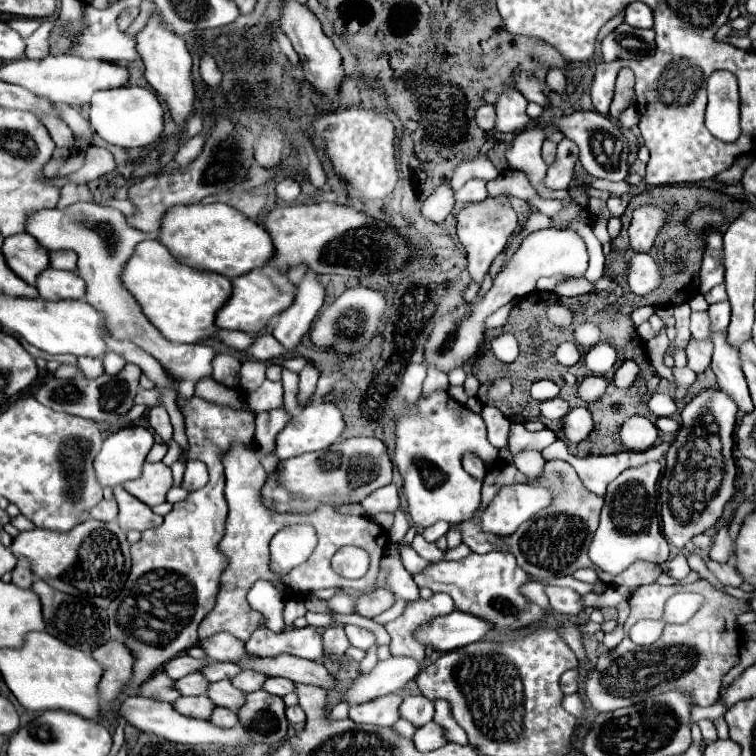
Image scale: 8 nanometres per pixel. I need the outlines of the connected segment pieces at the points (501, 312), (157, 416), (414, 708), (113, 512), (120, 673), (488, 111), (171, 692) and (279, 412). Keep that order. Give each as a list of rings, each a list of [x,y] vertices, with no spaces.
[[[507,303],[507,305],[503,305],[501,309],[497,309],[497,311],[489,317],[489,321],[487,321],[487,329],[499,329],[499,327],[503,327],[505,321],[507,321],[507,317],[509,317],[511,307],[513,307],[513,303]]]
[[[157,405],[149,411],[149,425],[155,433],[161,435],[161,439],[167,443],[171,437],[173,437],[173,427],[171,427],[171,421],[169,421],[169,413],[165,411],[163,405]]]
[[[409,695],[403,699],[399,713],[403,719],[413,723],[415,727],[423,727],[433,719],[433,703],[423,695],[415,695],[415,697]]]
[[[103,499],[101,503],[97,503],[91,509],[91,517],[99,519],[99,521],[115,521],[117,519],[117,503],[115,503],[115,499],[111,499],[111,501]]]
[[[107,641],[105,645],[93,651],[93,657],[101,665],[105,665],[105,673],[99,685],[101,701],[105,703],[115,701],[121,695],[123,687],[131,681],[133,665],[135,665],[133,651],[125,647],[121,641]]]
[[[483,105],[475,111],[475,123],[483,131],[491,131],[495,125],[495,107],[493,105]]]
[[[157,671],[151,679],[147,679],[141,687],[139,687],[139,695],[157,699],[157,701],[177,701],[181,697],[181,693],[175,689],[175,681],[171,677],[167,677],[163,671]]]
[[[275,409],[267,413],[259,413],[255,421],[255,443],[259,455],[269,455],[275,451],[275,437],[287,425],[289,415],[285,409]]]

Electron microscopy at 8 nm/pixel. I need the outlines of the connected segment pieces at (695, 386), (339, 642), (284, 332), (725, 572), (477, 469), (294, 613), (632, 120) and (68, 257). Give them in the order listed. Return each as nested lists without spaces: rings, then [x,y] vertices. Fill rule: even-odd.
[[[708,367],[701,374],[701,379],[699,376],[700,375],[697,375],[695,382],[688,389],[688,392],[687,392],[687,395],[685,396],[685,398],[683,398],[682,400],[677,400],[677,402],[676,402],[677,411],[674,413],[674,415],[671,416],[671,418],[673,418],[677,421],[680,421],[681,411],[683,410],[685,405],[687,405],[687,403],[689,403],[689,401],[691,401],[691,399],[697,393],[699,393],[699,391],[701,391],[702,389],[705,389],[705,388],[709,388],[709,387],[713,387],[713,388],[718,387],[717,381],[716,381],[716,376],[710,367]]]
[[[331,625],[325,629],[323,633],[323,649],[325,653],[335,653],[335,655],[341,655],[347,651],[349,647],[349,639],[343,631],[343,625]]]
[[[307,271],[303,281],[299,283],[297,301],[279,317],[279,323],[273,329],[273,337],[285,347],[293,349],[301,337],[309,331],[317,311],[325,301],[325,285],[319,281],[315,271]]]
[[[707,561],[709,571],[723,583],[723,585],[731,585],[731,587],[739,587],[743,581],[741,577],[737,577],[737,569],[733,569],[733,565],[727,563],[717,563],[717,561]]]
[[[475,453],[463,455],[463,467],[465,467],[467,473],[473,475],[473,477],[479,477],[479,479],[485,477],[485,463],[483,463],[483,459],[477,457]]]
[[[289,599],[287,605],[285,605],[285,611],[283,611],[283,615],[285,615],[285,625],[287,625],[287,627],[293,627],[293,621],[295,621],[299,615],[303,615],[305,611],[307,611],[307,609],[305,609],[305,605],[303,605],[301,599]]]
[[[629,107],[629,109],[625,109],[621,115],[621,125],[625,127],[625,129],[631,129],[631,127],[635,127],[637,123],[639,123],[639,113],[637,113],[637,109],[635,107]]]
[[[51,251],[51,267],[55,269],[77,269],[77,255],[73,251]]]

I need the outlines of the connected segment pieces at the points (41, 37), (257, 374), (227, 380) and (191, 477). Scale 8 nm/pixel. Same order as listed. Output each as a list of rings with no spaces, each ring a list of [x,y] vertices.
[[[43,21],[43,23],[41,23],[41,29],[37,29],[37,33],[33,33],[33,35],[25,41],[25,43],[27,43],[25,57],[29,57],[29,59],[43,59],[43,57],[49,55],[47,37],[49,37],[51,27],[53,27],[53,23]]]
[[[245,361],[241,367],[241,391],[251,393],[265,381],[265,365],[257,361]]]
[[[217,355],[213,361],[213,379],[225,387],[239,385],[241,361],[235,355]]]
[[[187,461],[187,469],[185,469],[181,487],[185,491],[197,491],[203,485],[207,485],[207,481],[209,481],[209,475],[207,475],[205,465],[201,461]]]

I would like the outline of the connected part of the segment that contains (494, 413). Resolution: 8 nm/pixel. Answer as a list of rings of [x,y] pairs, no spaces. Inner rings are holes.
[[[491,405],[483,407],[481,417],[487,425],[487,435],[489,435],[491,445],[495,445],[497,449],[503,449],[507,445],[507,435],[509,435],[509,425],[511,425],[509,419],[497,407],[491,407]]]

